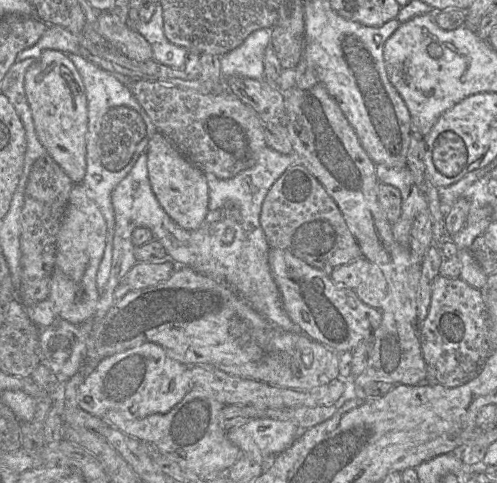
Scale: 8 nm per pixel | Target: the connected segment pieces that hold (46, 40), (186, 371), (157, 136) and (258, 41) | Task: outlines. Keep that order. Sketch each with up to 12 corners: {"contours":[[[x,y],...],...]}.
{"contours":[[[48,25],[36,44],[17,54],[16,62],[37,60],[45,50],[81,55],[75,34]],[[144,342],[99,361],[77,404],[100,418],[164,414],[190,367]],[[158,131],[146,155],[151,187],[180,227],[199,228],[204,172]],[[270,29],[252,32],[221,56],[223,80],[264,79]]]}

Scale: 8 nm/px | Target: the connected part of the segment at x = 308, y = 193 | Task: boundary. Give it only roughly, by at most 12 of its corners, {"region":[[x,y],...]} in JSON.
{"region":[[301,164],[260,213],[270,248],[330,276],[362,257],[336,202]]}

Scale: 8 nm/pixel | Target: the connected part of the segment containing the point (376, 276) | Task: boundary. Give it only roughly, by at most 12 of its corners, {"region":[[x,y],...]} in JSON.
{"region":[[366,259],[354,291],[366,305],[380,310],[387,281]]}

